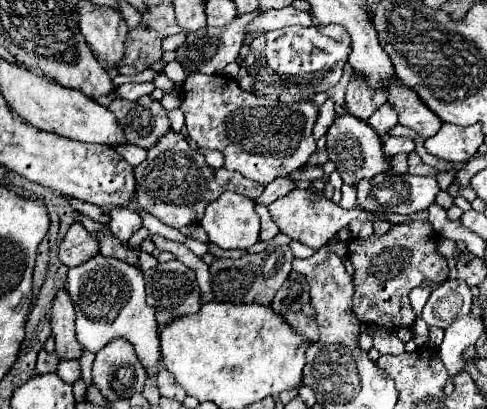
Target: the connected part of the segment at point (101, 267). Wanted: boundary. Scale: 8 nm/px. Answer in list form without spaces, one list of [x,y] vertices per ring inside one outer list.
[[[95,255],[91,261],[69,269],[67,291],[73,299],[77,313],[77,341],[97,353],[115,337],[127,339],[143,363],[145,369],[157,369],[159,365],[159,335],[155,311],[145,303],[143,273],[119,259],[107,259]]]

